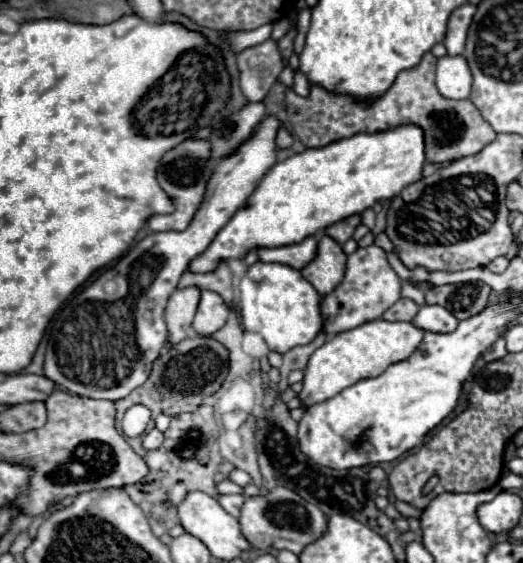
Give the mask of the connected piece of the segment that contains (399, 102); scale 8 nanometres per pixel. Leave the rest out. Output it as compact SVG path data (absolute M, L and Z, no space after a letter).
M425 53L421 63L409 71L401 71L389 91L369 103L353 99L351 95L337 95L325 91L323 87L313 87L311 95L299 97L293 89L287 91L287 129L305 145L305 147L325 147L333 141L353 137L355 133L377 133L387 131L399 125L417 125L425 135L425 159L427 163L445 163L457 161L467 155L475 155L487 143L495 139L493 127L481 117L477 107L471 101L451 101L439 95L435 87L435 63L433 53Z

